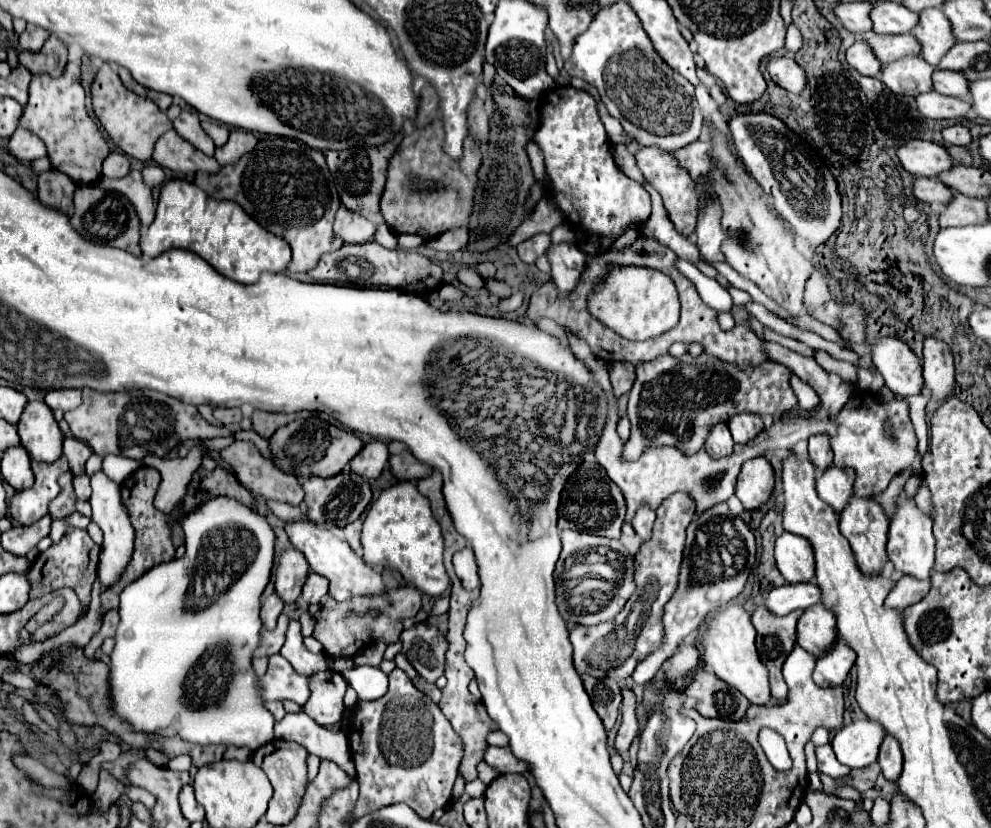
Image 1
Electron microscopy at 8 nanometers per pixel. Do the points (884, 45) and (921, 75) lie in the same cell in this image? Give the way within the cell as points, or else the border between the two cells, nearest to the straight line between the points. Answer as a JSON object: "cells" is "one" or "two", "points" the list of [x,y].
{"cells":"two","points":[[882,65],[891,62],[896,62],[897,60],[900,60],[901,58],[906,58],[907,56],[922,56]]}

